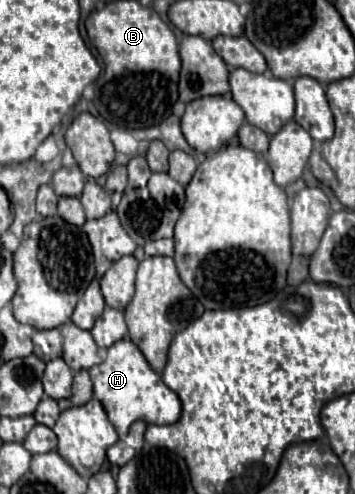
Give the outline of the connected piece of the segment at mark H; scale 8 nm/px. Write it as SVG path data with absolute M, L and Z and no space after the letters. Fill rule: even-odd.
M123 338L107 348L103 362L93 366L89 374L93 382L93 396L101 402L119 438L127 436L127 430L135 420L143 420L147 424L173 424L181 416L179 396L165 386L161 376L147 364L141 350L129 338Z

